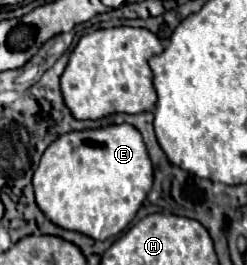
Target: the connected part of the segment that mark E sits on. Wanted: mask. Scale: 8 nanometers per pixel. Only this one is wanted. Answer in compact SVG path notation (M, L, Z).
M131 124L69 132L43 154L33 174L35 200L45 216L93 240L117 236L135 218L153 184L153 168L141 134Z

